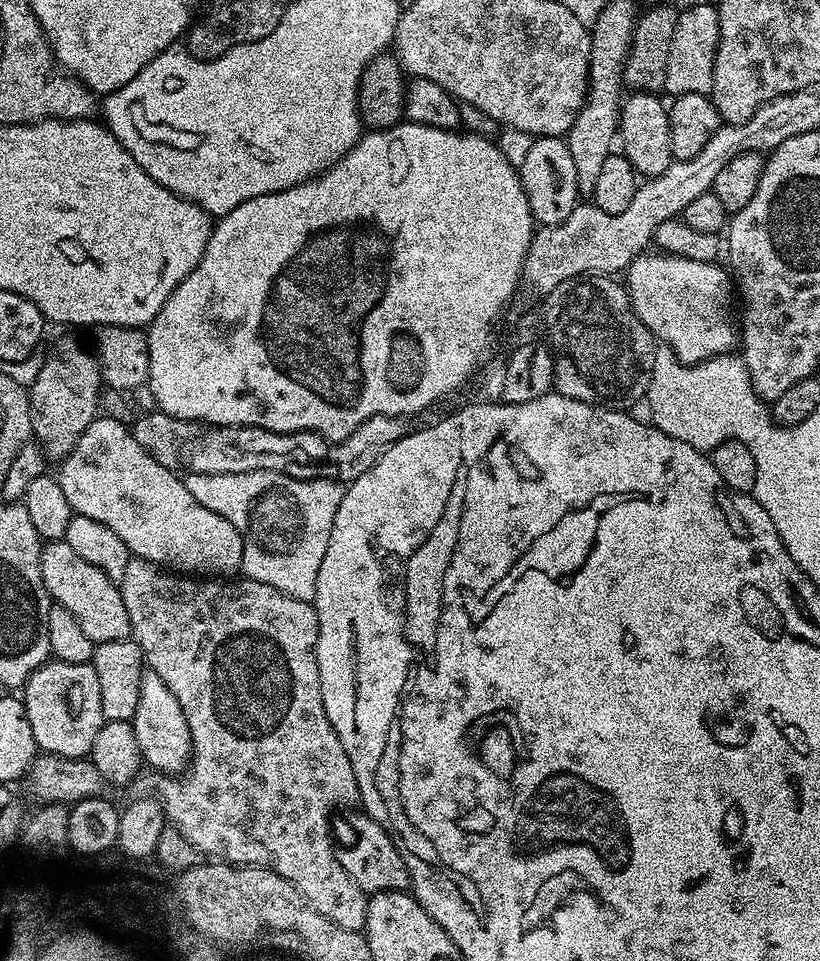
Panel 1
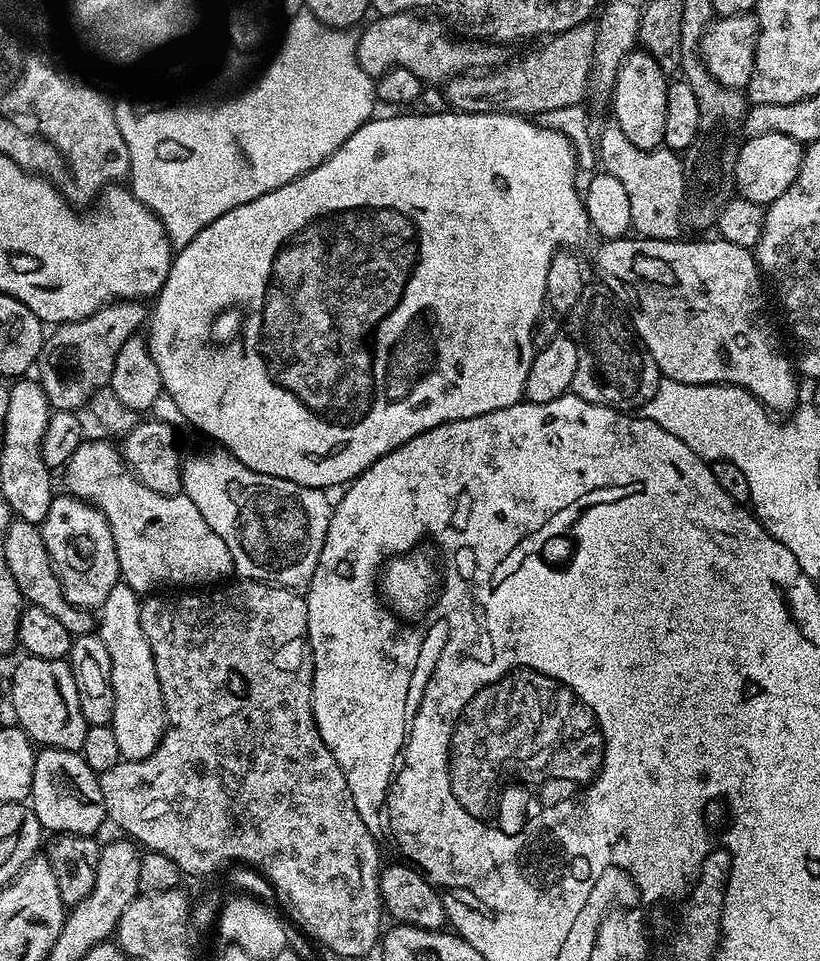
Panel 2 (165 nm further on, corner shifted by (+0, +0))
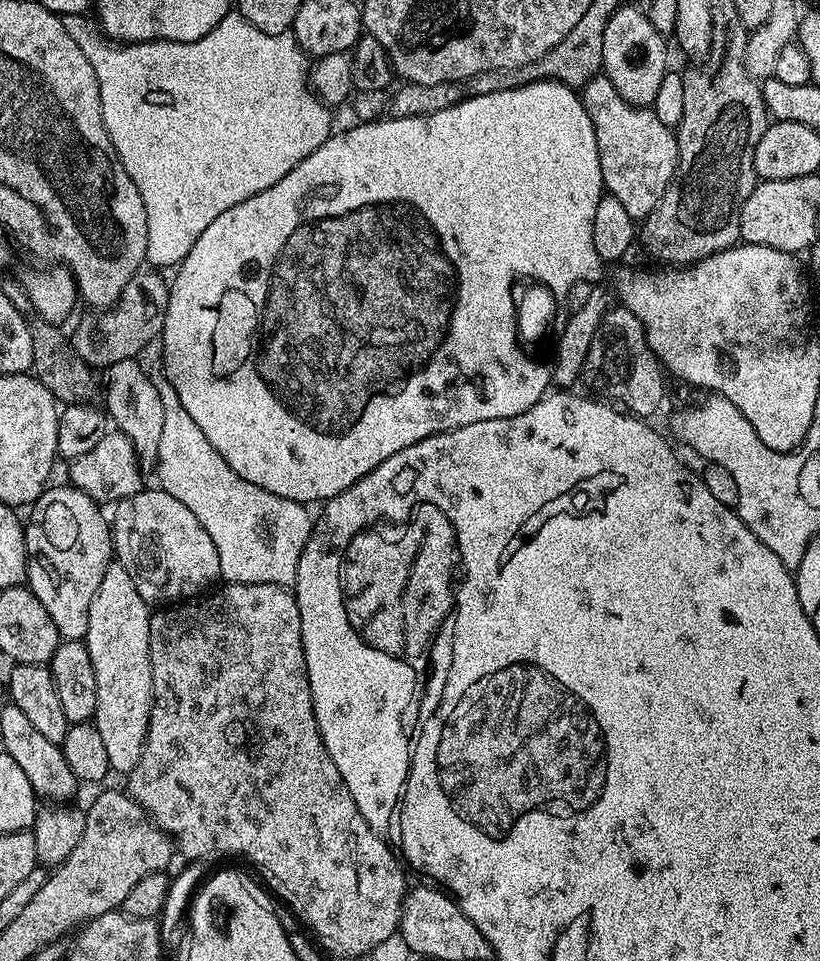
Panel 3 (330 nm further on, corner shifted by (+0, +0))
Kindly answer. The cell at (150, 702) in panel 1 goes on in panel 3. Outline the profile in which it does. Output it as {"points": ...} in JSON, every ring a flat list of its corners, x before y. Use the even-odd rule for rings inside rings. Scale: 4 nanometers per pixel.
{"points":[[119,562,109,564,106,574,102,578,102,586,98,586,98,594,94,594,94,598,90,602,90,614,88,615,88,625,86,626,86,634,84,635,83,641,88,645,90,662,94,666,94,683,98,686,94,723,98,730,98,734,102,734,102,743,104,743,106,749,106,758,110,758,110,769,113,773,121,772,121,774,127,774,132,772,134,766,138,766,138,758,142,754,144,743,146,742,148,723,150,722,150,714,152,713,152,667,150,666,151,617,152,612,150,611,150,605,142,598,142,594,138,594,138,590,134,586,134,578,130,578,130,574,119,564]]}

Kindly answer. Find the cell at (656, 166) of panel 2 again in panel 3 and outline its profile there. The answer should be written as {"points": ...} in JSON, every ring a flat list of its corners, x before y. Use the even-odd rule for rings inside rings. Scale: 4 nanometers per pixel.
{"points":[[601,74,585,84,582,89,584,108,592,120,594,138,598,148,598,166,602,168,602,178,607,195,618,198,630,218,642,222,658,206,662,194,666,194,666,186,670,186,670,178,674,178,674,170,678,162,678,146,676,133,671,128,662,126,653,114,651,107,638,108,635,104,626,102,608,77]]}

